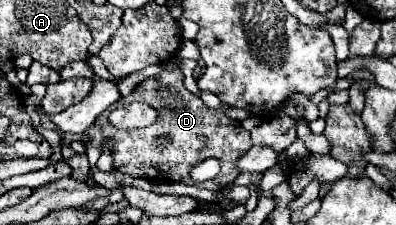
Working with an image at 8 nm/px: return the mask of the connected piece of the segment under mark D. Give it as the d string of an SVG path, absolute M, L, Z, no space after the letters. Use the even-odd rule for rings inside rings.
M162 71L160 75L154 75L154 77L146 79L144 83L140 83L140 85L134 89L132 95L122 97L118 103L114 103L104 111L102 117L98 117L98 121L96 121L96 125L100 125L102 131L104 131L104 141L102 141L102 145L104 145L106 141L112 141L112 143L114 143L114 145L112 145L112 149L114 149L114 169L120 171L120 173L128 173L128 175L132 175L132 177L146 177L146 179L150 179L150 181L180 181L180 183L186 183L186 185L196 185L196 187L200 187L200 189L220 191L220 189L224 189L224 187L230 187L230 185L234 183L234 179L238 177L240 171L238 171L238 167L236 167L236 161L238 161L242 155L246 155L246 151L252 147L250 133L248 133L244 127L240 127L238 121L228 119L222 111L216 111L216 109L206 107L202 99L198 99L198 97L194 97L190 91L186 91L186 87L184 87L182 81L184 81L184 75L182 75L180 71ZM128 101L144 101L144 103L148 103L148 105L154 105L158 111L162 111L162 121L158 121L158 123L150 125L150 127L144 127L144 129L134 129L134 131L114 129L107 121L108 114L117 108L124 107ZM158 137L168 137L168 139L170 139L170 145L164 147L164 149L156 149L154 141L156 141ZM210 157L214 157L214 159L218 159L218 161L222 163L222 169L220 169L218 177L214 177L212 181L204 181L204 183L194 181L194 179L190 177L190 169L192 169L196 163L200 163L200 161L204 161L204 159L210 159Z

